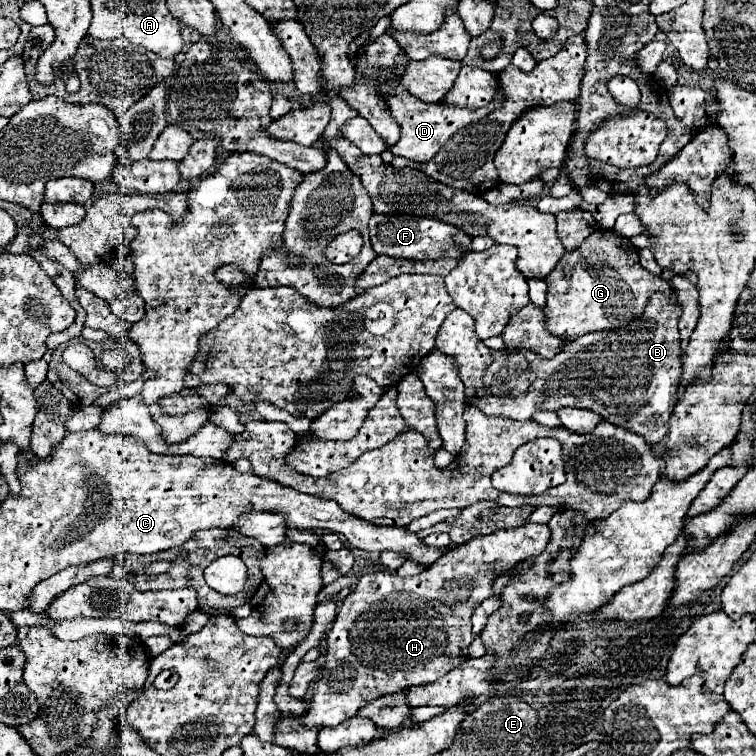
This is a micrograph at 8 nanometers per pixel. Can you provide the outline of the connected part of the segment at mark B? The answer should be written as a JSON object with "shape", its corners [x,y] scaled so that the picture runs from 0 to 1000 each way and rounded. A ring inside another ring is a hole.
{"shape":[[[862,389],[860,397],[857,397],[857,402],[854,402],[854,410],[849,413],[847,421],[839,421],[839,423],[833,423],[831,429],[825,429],[825,431],[820,431],[820,434],[812,434],[812,437],[804,437],[804,439],[799,439],[799,442],[783,439],[783,442],[775,442],[775,444],[770,444],[770,447],[765,447],[765,450],[759,450],[759,452],[749,452],[749,455],[743,458],[743,466],[725,476],[725,474],[704,471],[704,466],[667,466],[667,463],[653,466],[653,463],[646,463],[646,460],[640,458],[640,452],[635,452],[632,444],[630,444],[630,439],[627,439],[627,423],[624,423],[614,410],[603,407],[603,410],[587,423],[585,434],[579,437],[577,460],[582,460],[587,468],[593,468],[593,471],[601,476],[603,489],[606,489],[606,497],[611,500],[614,513],[616,513],[616,534],[619,534],[619,537],[630,537],[630,540],[638,542],[643,550],[664,550],[664,553],[677,553],[677,556],[701,556],[704,548],[706,548],[706,542],[730,542],[730,545],[735,545],[735,542],[743,540],[743,537],[778,540],[778,542],[786,542],[788,548],[794,548],[802,558],[810,558],[810,561],[815,561],[815,563],[831,566],[831,569],[836,569],[836,571],[852,577],[854,585],[857,585],[860,590],[865,590],[865,587],[870,587],[870,585],[884,574],[884,553],[886,553],[886,548],[889,548],[889,542],[892,542],[892,537],[894,537],[894,532],[897,532],[897,511],[899,511],[899,495],[902,495],[902,476],[899,476],[899,474],[902,474],[902,460],[899,460],[899,439],[894,439],[894,434],[897,434],[899,418],[902,418],[902,405],[899,405],[894,389],[886,389],[886,392]],[[765,513],[778,513],[778,529],[775,529],[775,524],[772,524],[772,526],[770,526],[770,524],[762,524],[762,516],[765,516]]]}

